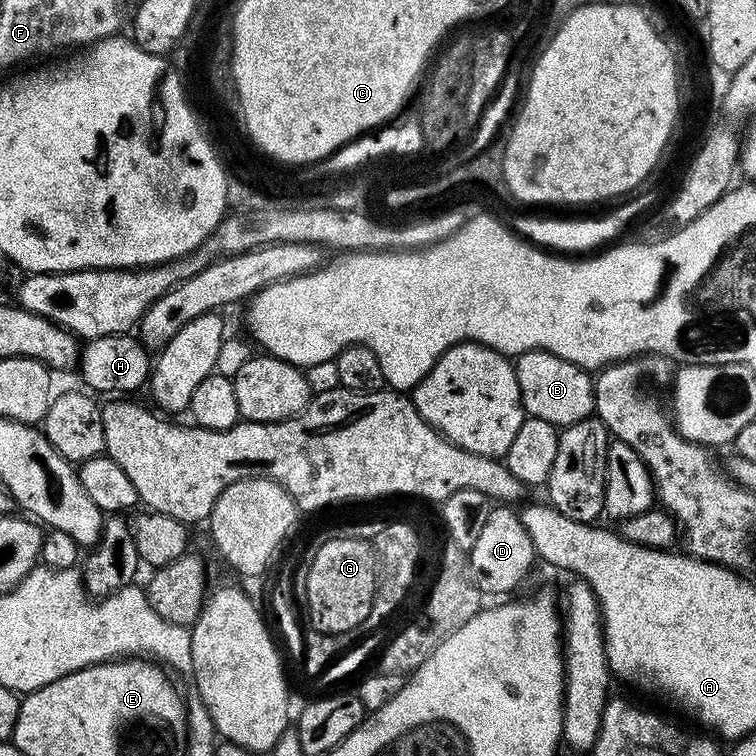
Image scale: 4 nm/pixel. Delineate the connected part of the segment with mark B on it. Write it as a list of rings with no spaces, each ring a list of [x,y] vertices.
[[[522,352],[515,357],[514,367],[522,406],[528,416],[542,418],[557,430],[569,428],[574,422],[593,415],[596,410],[596,385],[585,369],[553,352]]]

